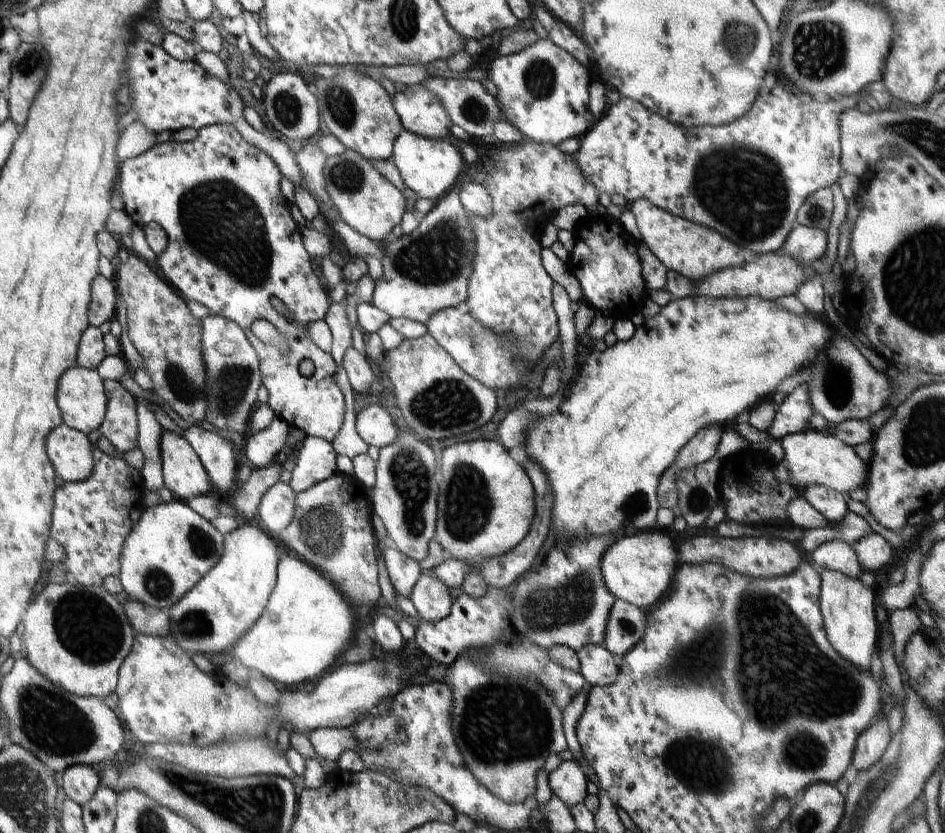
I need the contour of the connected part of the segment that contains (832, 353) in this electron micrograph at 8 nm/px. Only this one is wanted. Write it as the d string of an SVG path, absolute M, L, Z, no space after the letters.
M836 338L826 350L826 354L830 356L826 364L808 366L814 370L806 386L815 413L836 425L852 419L869 421L873 414L889 403L892 387L887 376L873 368L852 342Z

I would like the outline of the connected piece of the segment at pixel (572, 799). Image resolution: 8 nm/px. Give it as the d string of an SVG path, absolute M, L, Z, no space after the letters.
M562 761L556 770L548 774L549 786L555 797L558 797L568 808L580 804L586 798L586 784L589 780L576 762Z

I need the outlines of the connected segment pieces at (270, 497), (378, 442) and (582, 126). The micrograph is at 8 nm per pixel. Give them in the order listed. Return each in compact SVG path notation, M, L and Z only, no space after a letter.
M280 481L261 498L258 512L260 520L272 534L279 533L292 522L296 495L289 484Z
M380 404L364 407L357 413L355 420L355 429L360 438L369 446L380 449L394 442L399 433L385 408Z
M541 39L526 50L513 55L496 55L488 66L488 77L499 90L496 97L506 120L513 124L526 140L554 145L563 140L580 138L597 121L589 109L590 72L569 52L550 39Z

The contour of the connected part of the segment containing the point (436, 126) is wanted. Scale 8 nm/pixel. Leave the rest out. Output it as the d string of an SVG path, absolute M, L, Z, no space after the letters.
M424 85L407 86L406 90L392 95L394 110L403 128L412 134L429 139L446 139L452 135L449 114L438 97Z

